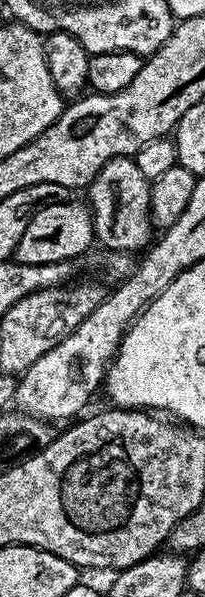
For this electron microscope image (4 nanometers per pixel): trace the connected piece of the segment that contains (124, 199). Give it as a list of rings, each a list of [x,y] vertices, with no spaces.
[[[118,157],[92,179],[89,186],[89,208],[95,224],[95,240],[102,248],[116,253],[138,254],[152,244],[151,182],[141,175],[141,167],[130,157]]]

